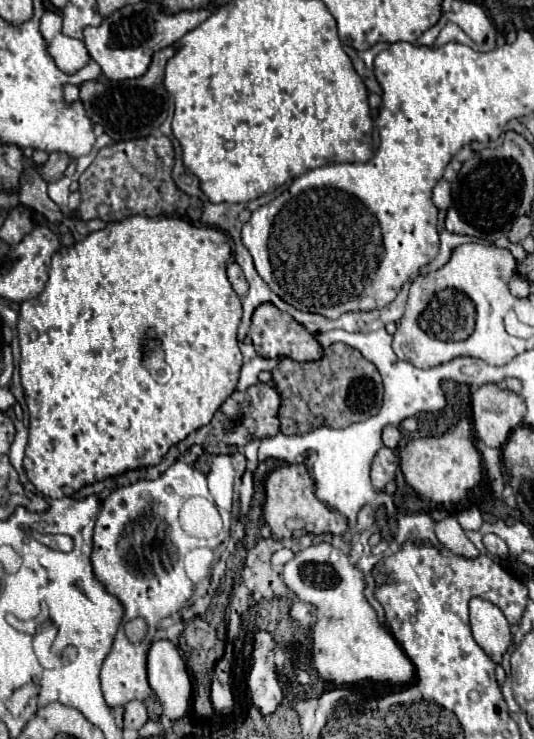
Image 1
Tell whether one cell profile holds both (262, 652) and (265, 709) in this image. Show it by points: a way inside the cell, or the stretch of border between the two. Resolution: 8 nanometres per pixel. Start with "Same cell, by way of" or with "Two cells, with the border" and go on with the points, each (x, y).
Same cell, by way of (264, 669), (269, 681)

